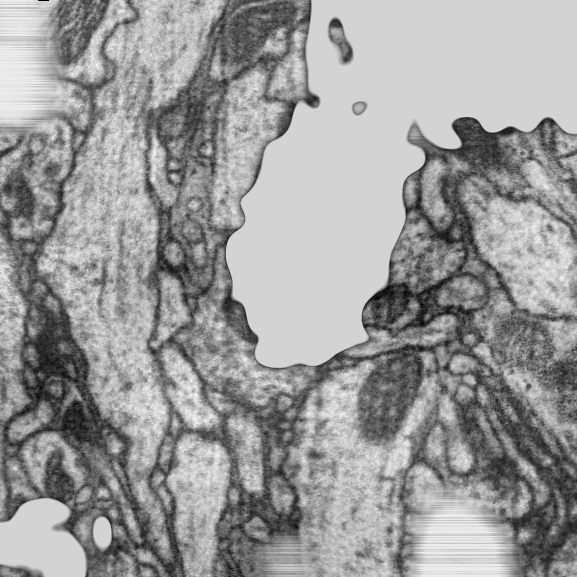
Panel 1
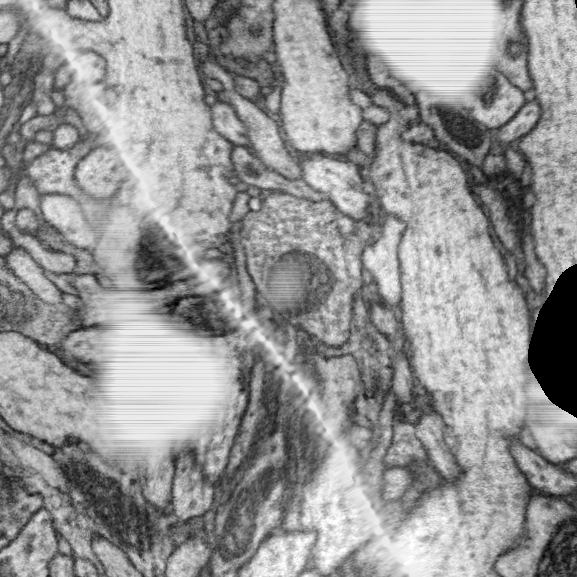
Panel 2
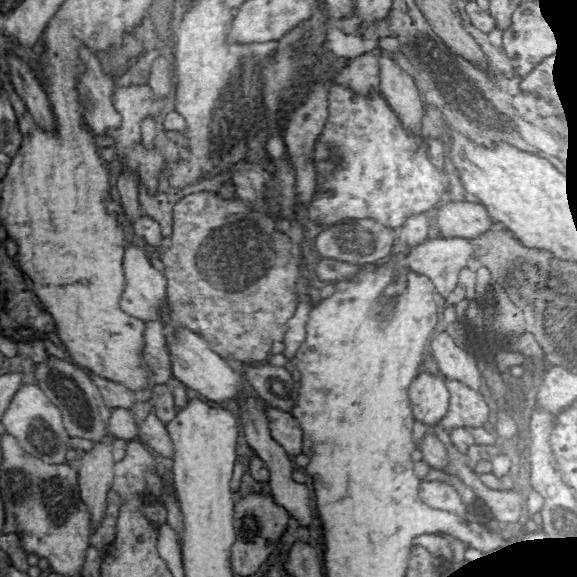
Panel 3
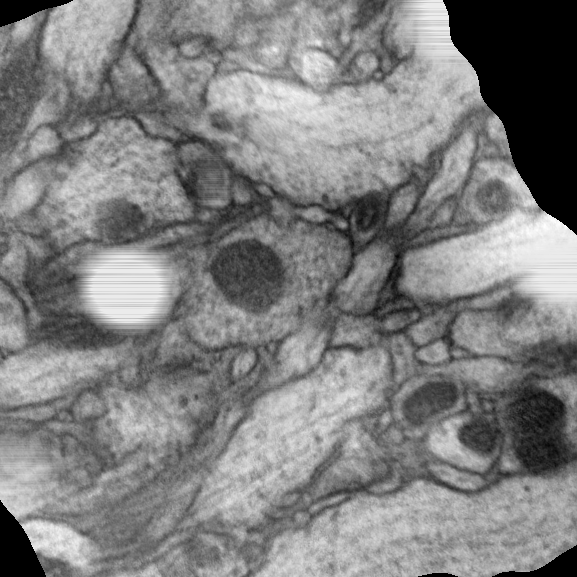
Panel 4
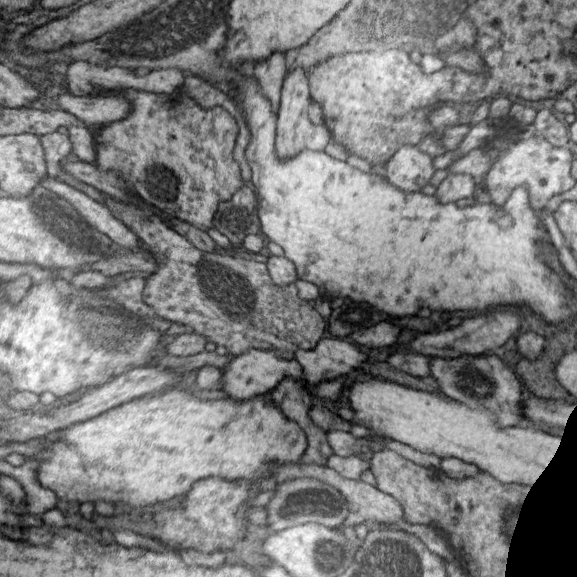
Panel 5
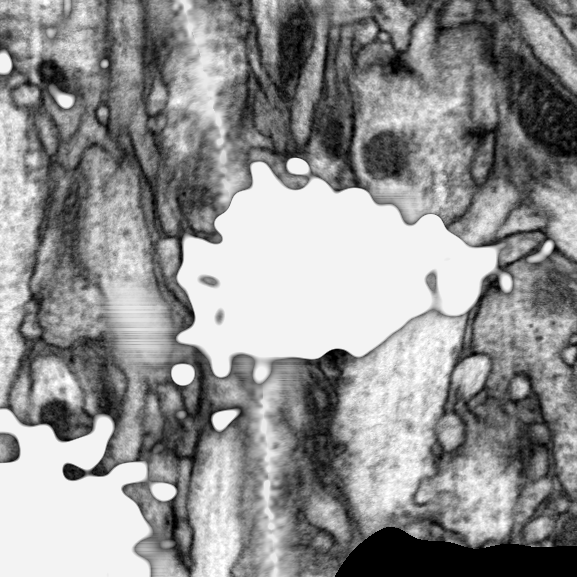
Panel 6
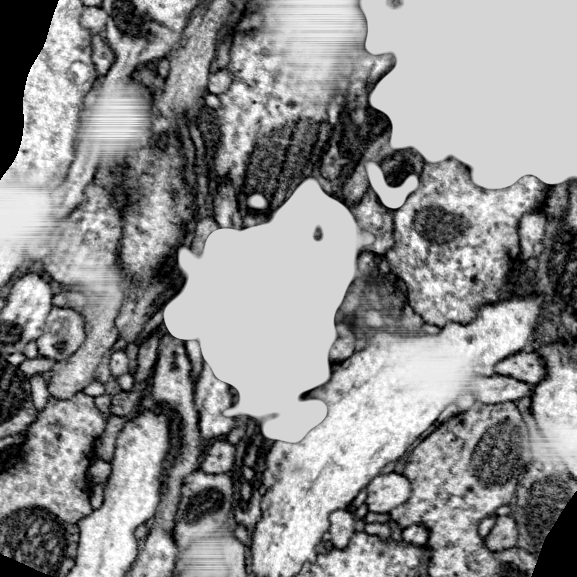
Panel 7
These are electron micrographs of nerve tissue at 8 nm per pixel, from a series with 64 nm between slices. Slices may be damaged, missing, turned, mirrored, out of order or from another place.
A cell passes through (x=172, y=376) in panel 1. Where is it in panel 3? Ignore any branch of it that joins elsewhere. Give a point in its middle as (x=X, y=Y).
(x=196, y=366)

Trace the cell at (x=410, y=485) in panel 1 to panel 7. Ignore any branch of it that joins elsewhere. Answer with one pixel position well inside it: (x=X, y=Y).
(x=387, y=492)

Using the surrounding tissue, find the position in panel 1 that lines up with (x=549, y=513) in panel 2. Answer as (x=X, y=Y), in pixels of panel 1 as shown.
(x=85, y=63)

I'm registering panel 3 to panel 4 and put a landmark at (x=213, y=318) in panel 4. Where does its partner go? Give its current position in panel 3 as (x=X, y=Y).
(x=201, y=211)

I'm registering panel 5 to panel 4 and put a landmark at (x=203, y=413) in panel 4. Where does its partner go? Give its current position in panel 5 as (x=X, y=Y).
(x=98, y=372)

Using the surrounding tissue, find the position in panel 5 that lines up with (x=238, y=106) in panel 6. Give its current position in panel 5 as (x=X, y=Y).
(x=94, y=300)

